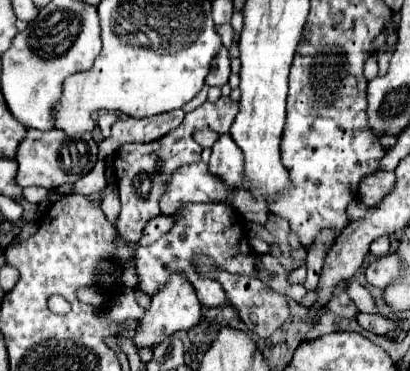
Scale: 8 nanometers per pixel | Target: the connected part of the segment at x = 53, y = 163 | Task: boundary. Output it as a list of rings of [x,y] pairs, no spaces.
[[[51,129],[43,139],[29,139],[27,135],[17,149],[17,185],[57,189],[63,183],[77,181],[77,175],[69,173],[61,163],[61,147],[65,141],[67,137],[59,129]]]

